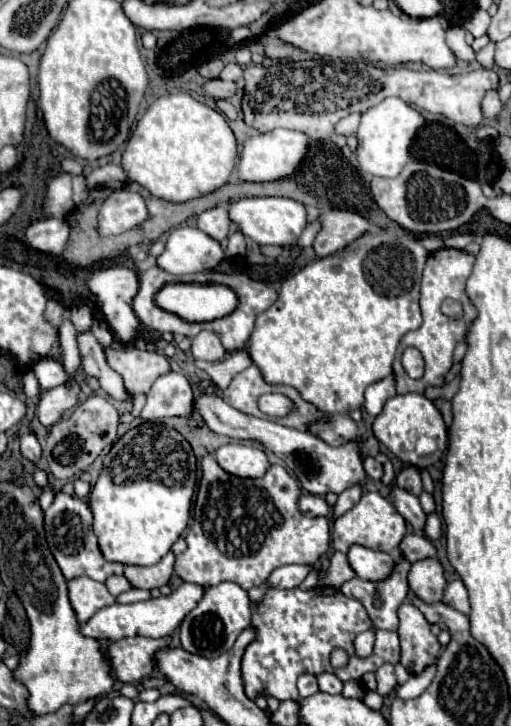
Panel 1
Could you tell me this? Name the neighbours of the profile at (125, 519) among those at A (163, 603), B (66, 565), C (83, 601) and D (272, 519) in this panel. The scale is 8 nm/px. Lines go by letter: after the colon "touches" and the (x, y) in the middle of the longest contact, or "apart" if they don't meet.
A: apart
B: touches (97, 537)
C: apart
D: touches (191, 507)

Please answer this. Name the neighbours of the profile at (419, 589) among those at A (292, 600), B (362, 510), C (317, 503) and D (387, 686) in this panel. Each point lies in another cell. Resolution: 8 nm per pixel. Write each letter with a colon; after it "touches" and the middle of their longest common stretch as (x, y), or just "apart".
A: apart
B: apart
C: apart
D: apart

